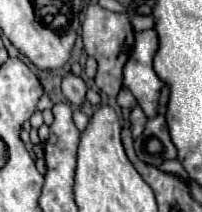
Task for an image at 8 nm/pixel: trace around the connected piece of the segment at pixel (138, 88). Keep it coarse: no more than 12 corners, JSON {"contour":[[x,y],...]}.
{"contour":[[155,29],[135,33],[123,85],[151,119],[165,81],[153,69]]}

